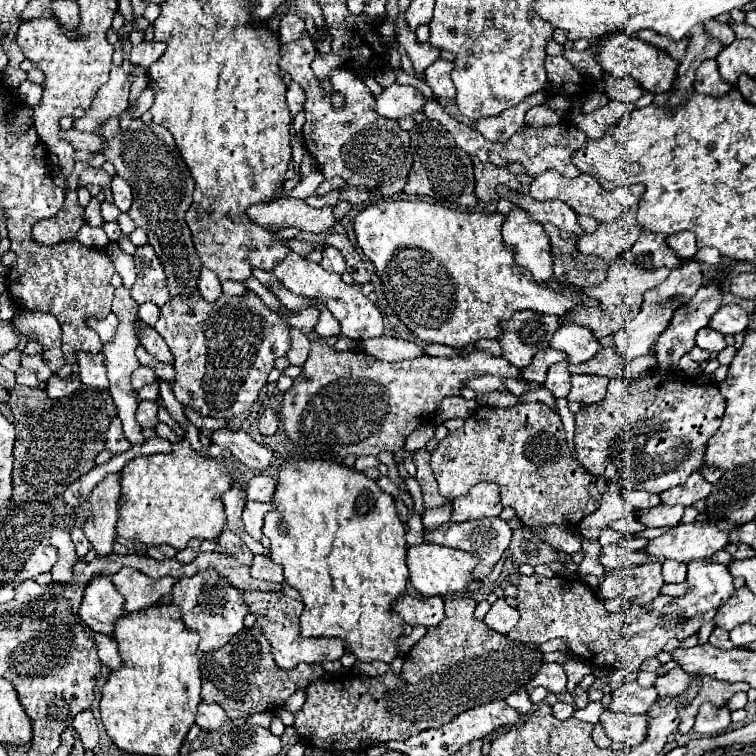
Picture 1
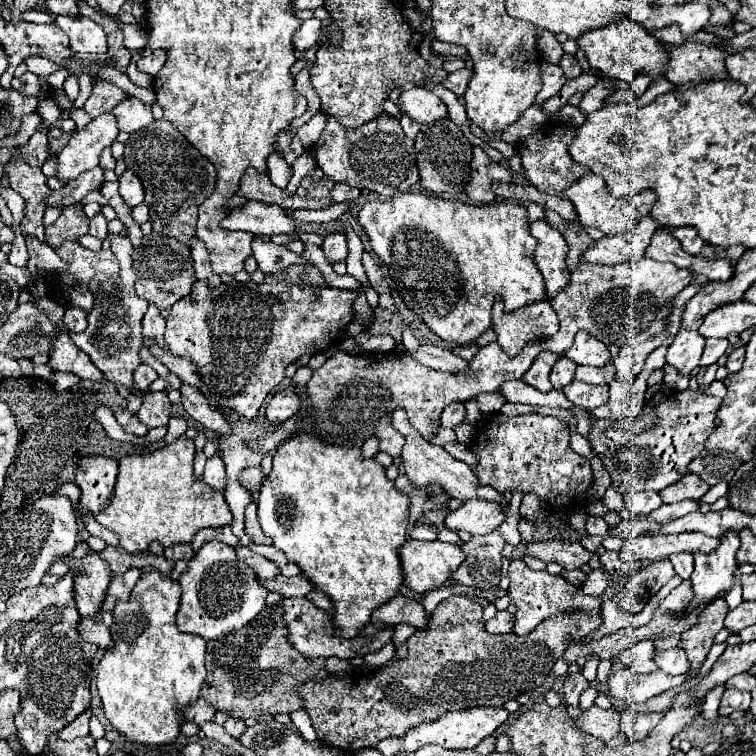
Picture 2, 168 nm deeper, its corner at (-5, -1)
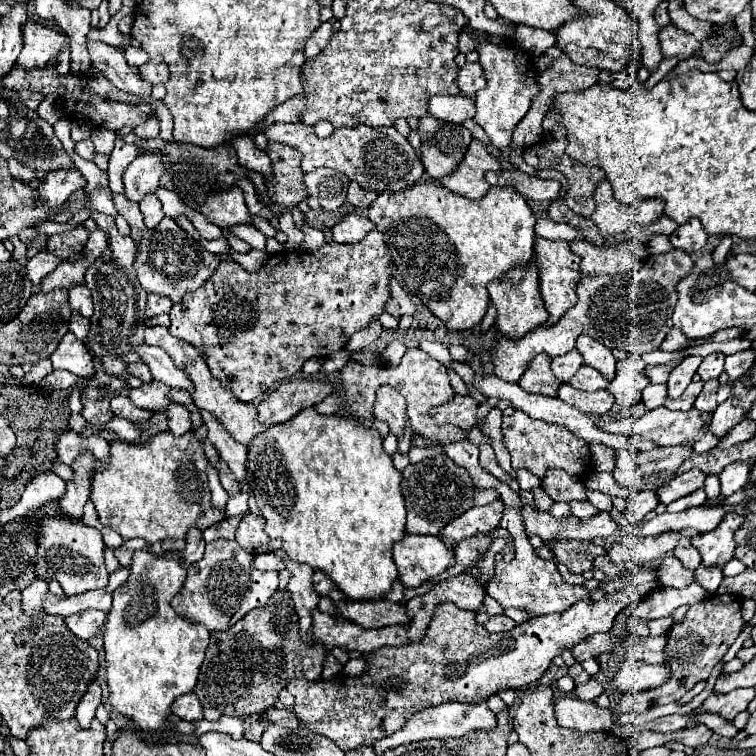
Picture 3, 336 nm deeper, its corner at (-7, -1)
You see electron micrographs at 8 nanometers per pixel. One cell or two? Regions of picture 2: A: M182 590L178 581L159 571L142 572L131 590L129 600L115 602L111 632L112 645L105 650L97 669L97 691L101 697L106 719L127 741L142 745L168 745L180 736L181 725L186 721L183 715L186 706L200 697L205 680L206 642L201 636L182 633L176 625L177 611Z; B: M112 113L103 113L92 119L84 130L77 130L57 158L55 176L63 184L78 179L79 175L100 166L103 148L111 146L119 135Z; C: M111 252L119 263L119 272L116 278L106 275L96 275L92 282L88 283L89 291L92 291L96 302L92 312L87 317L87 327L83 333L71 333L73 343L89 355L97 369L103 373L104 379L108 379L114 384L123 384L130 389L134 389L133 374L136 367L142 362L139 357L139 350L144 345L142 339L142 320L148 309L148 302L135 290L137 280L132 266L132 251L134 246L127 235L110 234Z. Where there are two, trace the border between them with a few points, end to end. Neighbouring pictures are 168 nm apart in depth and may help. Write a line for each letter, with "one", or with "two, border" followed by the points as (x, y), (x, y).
A: one
B: one
C: one

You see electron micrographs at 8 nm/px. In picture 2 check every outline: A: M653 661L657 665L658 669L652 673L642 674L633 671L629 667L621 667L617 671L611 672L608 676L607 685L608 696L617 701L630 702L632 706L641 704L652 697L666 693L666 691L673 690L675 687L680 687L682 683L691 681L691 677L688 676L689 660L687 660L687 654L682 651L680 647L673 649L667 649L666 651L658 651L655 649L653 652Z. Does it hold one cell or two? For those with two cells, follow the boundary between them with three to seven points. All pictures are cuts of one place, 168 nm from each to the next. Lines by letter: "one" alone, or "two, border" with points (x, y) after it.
A: two, border (658, 668), (668, 674), (687, 674)

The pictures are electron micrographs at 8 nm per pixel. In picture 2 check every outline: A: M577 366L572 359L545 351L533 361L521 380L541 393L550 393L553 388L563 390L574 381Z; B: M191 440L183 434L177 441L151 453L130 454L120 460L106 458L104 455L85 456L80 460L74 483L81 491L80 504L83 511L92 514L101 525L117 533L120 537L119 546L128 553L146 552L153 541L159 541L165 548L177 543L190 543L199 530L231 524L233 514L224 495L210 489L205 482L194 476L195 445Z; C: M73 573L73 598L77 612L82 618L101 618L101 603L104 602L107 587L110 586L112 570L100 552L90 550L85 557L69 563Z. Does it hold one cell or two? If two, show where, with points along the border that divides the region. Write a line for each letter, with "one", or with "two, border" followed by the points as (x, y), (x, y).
A: two, border (560, 356), (550, 368), (549, 373), (550, 382), (554, 387)
B: two, border (118, 460), (116, 479), (111, 497), (95, 516)
C: one

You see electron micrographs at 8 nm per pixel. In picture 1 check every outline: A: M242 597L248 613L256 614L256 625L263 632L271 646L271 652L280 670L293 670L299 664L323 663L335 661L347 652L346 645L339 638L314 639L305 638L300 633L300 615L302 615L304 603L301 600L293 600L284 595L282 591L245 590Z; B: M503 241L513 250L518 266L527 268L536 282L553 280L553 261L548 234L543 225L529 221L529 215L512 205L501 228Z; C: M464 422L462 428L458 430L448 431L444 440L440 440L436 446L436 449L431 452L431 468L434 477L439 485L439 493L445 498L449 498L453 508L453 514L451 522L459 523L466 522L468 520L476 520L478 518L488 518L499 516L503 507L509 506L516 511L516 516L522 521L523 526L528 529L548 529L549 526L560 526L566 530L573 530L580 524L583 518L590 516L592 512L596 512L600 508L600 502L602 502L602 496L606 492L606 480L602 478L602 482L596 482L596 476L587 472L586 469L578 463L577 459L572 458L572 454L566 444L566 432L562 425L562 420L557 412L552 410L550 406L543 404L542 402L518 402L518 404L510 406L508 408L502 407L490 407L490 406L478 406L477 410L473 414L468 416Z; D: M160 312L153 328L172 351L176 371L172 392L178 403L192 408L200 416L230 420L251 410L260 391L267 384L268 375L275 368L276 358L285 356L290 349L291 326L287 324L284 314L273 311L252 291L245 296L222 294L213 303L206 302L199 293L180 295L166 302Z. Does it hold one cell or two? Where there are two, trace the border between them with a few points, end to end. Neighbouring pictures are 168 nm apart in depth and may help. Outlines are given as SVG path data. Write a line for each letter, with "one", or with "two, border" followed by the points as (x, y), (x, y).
A: one
B: one
C: two, border (450, 500), (465, 494), (478, 481), (485, 480), (497, 485), (502, 507)
D: one

